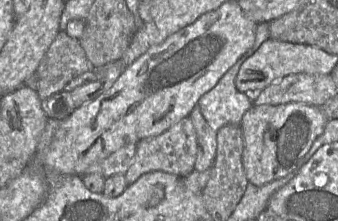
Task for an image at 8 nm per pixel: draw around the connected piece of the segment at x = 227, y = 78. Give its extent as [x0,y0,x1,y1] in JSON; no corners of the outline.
[197,23,269,132]

